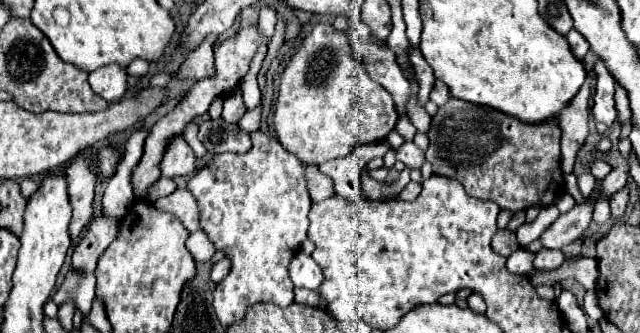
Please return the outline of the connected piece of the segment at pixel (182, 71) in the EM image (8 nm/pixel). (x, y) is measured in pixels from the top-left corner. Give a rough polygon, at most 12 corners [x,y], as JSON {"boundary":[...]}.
{"boundary":[[209,35],[175,71],[175,79],[213,75],[217,35]]}

